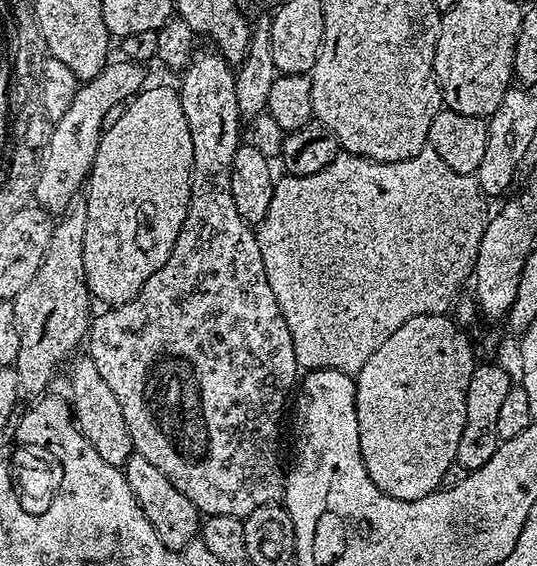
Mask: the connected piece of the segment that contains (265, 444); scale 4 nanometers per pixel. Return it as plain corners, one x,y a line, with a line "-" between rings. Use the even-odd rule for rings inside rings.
216,49
208,50
194,50
188,67
179,75
183,117
187,117
187,129
191,129
191,149
193,150
193,172
189,175
189,204
183,229
179,229
179,237
175,237
171,257
163,261
163,269
151,273
151,277
147,277
140,292
135,293
131,301
102,310
105,312
98,319
96,316
90,322
87,332
87,347
89,343
87,357
95,361
95,369
99,369
103,381
107,381
111,393
115,393
115,397
119,400
119,405
123,409
123,421
127,421
127,429
131,433
134,452
147,457
151,465
159,468
167,476
167,481
171,481
171,485
175,485
175,489
179,489
179,493
183,493
183,497
187,497
187,501
191,501
191,505
195,505
202,516
222,515
243,520
252,510
259,509
260,506
276,504
282,498
285,475
283,463
281,467
281,451
277,448
281,443
281,414
284,411
286,414
291,392
299,379
299,368
295,357
295,347
291,341
291,331
287,329
287,321
281,315
279,303
275,301
275,293
271,293
271,285
263,269
263,253
259,253
257,232
246,223
239,209
235,209
235,200
231,197
233,158
243,139
243,120
235,105
235,71

